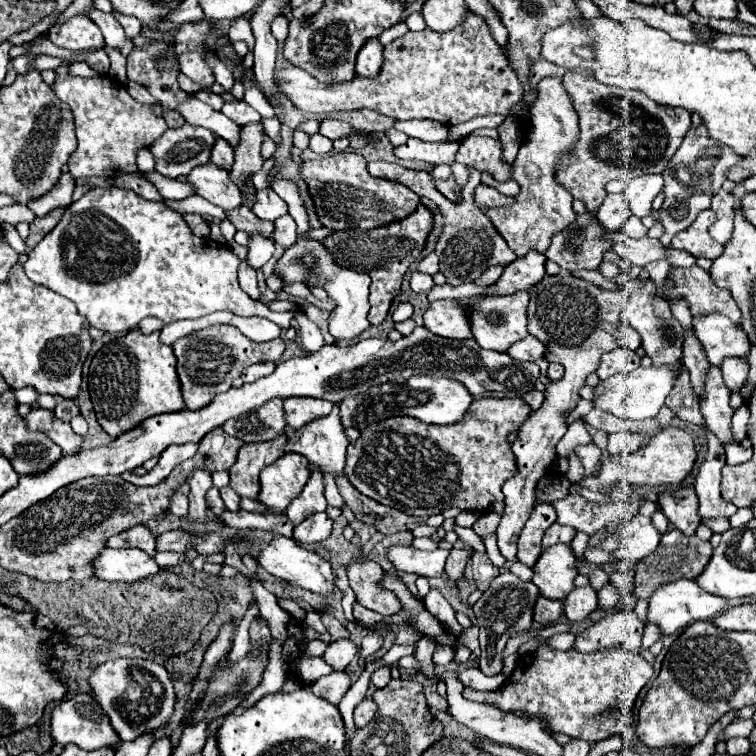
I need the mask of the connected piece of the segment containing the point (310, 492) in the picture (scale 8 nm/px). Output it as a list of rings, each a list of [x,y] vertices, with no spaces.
[[[312,468],[312,476],[308,480],[308,484],[304,486],[304,490],[300,492],[300,496],[296,496],[290,506],[286,508],[286,516],[290,518],[290,522],[294,526],[298,526],[302,520],[306,520],[310,514],[316,512],[324,512],[326,510],[326,498],[324,498],[324,482],[322,482],[322,474],[320,468]]]

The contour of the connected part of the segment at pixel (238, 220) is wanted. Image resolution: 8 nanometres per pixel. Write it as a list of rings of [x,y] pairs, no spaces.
[[[242,204],[240,208],[234,208],[232,212],[226,212],[226,216],[236,226],[236,230],[260,234],[264,238],[270,238],[270,234],[274,232],[274,222],[260,220],[258,216],[254,216],[254,212],[248,204]]]

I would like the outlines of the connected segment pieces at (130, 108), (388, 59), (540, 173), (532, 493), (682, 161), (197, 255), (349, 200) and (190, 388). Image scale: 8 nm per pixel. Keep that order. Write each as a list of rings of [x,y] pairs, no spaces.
[[[60,64],[56,72],[54,92],[70,106],[76,120],[78,148],[72,152],[68,166],[74,178],[84,176],[118,176],[124,172],[136,172],[136,152],[152,146],[152,142],[168,130],[164,118],[156,118],[150,106],[140,104],[128,92],[120,92],[120,84],[106,78],[82,78],[72,76],[70,64]]]
[[[470,14],[460,28],[454,28],[454,32],[434,32],[432,28],[424,28],[392,40],[384,46],[384,64],[374,78],[356,74],[346,82],[324,84],[302,68],[286,66],[284,70],[276,70],[276,82],[280,84],[282,94],[306,112],[328,114],[332,110],[368,108],[394,120],[426,118],[450,126],[468,122],[474,116],[508,116],[522,100],[524,92],[506,54],[478,14]]]
[[[542,78],[538,88],[540,100],[530,108],[532,126],[512,164],[512,180],[520,184],[520,194],[514,196],[514,204],[510,206],[482,208],[516,256],[524,256],[532,248],[544,252],[550,246],[552,234],[566,228],[576,218],[576,212],[572,210],[572,194],[556,180],[556,162],[562,154],[572,152],[580,138],[578,114],[572,108],[572,98],[564,90],[560,78]]]
[[[570,274],[544,276],[542,284],[536,284],[530,306],[528,306],[528,332],[546,344],[546,360],[560,362],[566,374],[560,380],[551,381],[544,391],[542,406],[530,414],[530,418],[520,426],[518,438],[512,444],[512,452],[518,462],[518,476],[504,484],[504,504],[506,512],[496,530],[500,554],[508,560],[516,560],[516,536],[526,524],[528,516],[536,508],[536,480],[548,472],[556,452],[554,446],[568,430],[566,418],[578,406],[580,388],[586,384],[586,376],[596,372],[600,358],[616,348],[616,330],[620,326],[620,308],[628,298],[628,288],[604,290],[586,280],[574,278]]]
[[[702,122],[698,126],[690,126],[690,130],[684,136],[682,146],[676,150],[676,154],[668,162],[668,168],[662,172],[662,178],[664,178],[662,192],[666,198],[664,198],[664,204],[658,210],[658,214],[660,214],[660,222],[664,226],[664,236],[660,238],[660,242],[664,246],[670,246],[670,240],[674,234],[686,230],[702,210],[710,208],[712,198],[718,194],[718,190],[722,188],[722,182],[726,180],[726,172],[740,160],[742,158],[736,156],[732,152],[732,148],[706,136],[706,128]]]
[[[112,186],[88,190],[80,200],[72,202],[56,228],[50,230],[30,252],[24,270],[32,282],[72,300],[78,306],[78,312],[88,318],[90,326],[102,332],[134,330],[146,316],[160,318],[168,324],[184,318],[200,318],[216,310],[230,310],[238,316],[264,317],[281,328],[290,328],[294,317],[292,312],[271,311],[240,288],[236,278],[238,264],[240,260],[236,254],[224,244],[210,240],[208,246],[204,238],[194,236],[182,214],[170,210],[162,202],[152,202],[132,190]]]
[[[336,152],[320,160],[304,160],[302,176],[314,196],[320,222],[332,230],[372,230],[388,226],[414,214],[420,206],[420,196],[408,186],[372,176],[366,168],[366,158],[356,152]]]
[[[216,324],[192,332],[176,344],[172,344],[174,354],[178,358],[178,378],[182,384],[182,394],[188,410],[200,410],[212,402],[222,392],[232,388],[232,380],[242,376],[242,370],[250,364],[258,362],[278,362],[284,352],[284,340],[274,338],[270,342],[252,342],[248,340],[236,326],[230,324]]]

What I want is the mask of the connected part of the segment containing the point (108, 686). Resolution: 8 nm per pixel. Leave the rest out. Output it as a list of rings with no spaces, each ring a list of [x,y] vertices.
[[[116,658],[96,666],[88,678],[92,696],[110,718],[112,728],[122,742],[134,740],[136,736],[164,728],[174,712],[174,688],[170,676],[162,664],[146,658]]]

